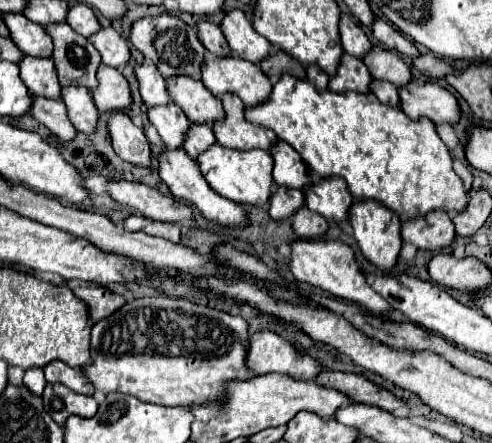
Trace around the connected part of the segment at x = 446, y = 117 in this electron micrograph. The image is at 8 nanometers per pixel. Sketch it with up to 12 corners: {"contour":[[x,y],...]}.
{"contour":[[412,78],[400,106],[412,118],[454,124],[456,98],[436,82]]}

